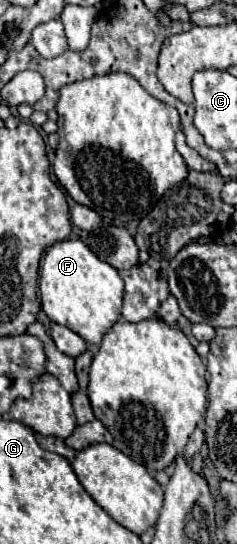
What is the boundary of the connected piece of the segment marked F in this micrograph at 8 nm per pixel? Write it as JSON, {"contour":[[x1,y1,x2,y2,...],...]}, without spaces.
{"contour":[[81,239,59,241,45,251,39,269,39,291,41,307,47,317,69,327,91,345,99,345,103,335,121,315,123,279,119,271,95,257]]}

